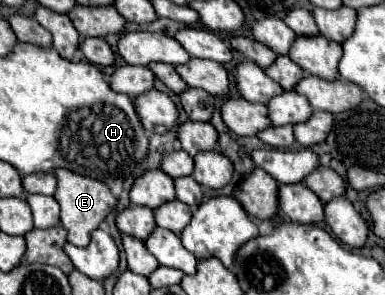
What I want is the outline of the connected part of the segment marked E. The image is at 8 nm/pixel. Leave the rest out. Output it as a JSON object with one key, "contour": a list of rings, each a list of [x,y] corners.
{"contour":[[[57,169],[57,193],[53,195],[61,207],[61,225],[67,229],[67,241],[85,247],[89,243],[91,231],[99,227],[105,215],[117,205],[117,199],[111,195],[109,187],[97,179],[73,173],[69,169]]]}

